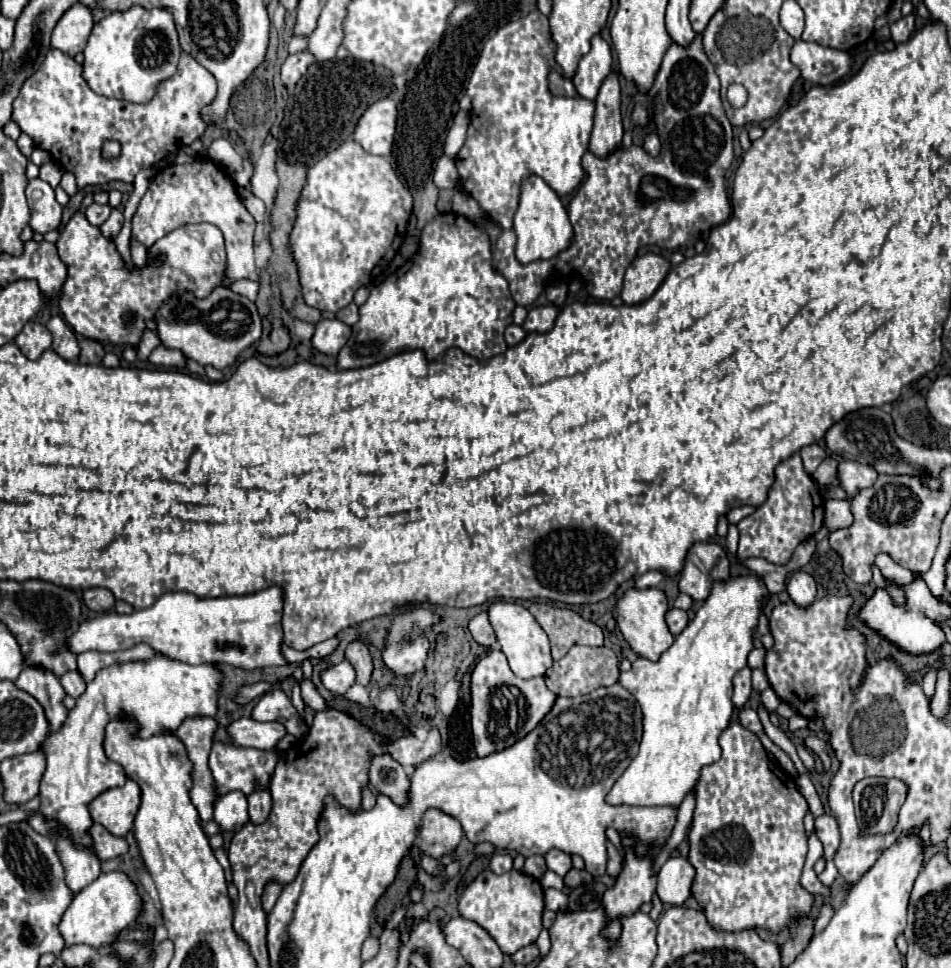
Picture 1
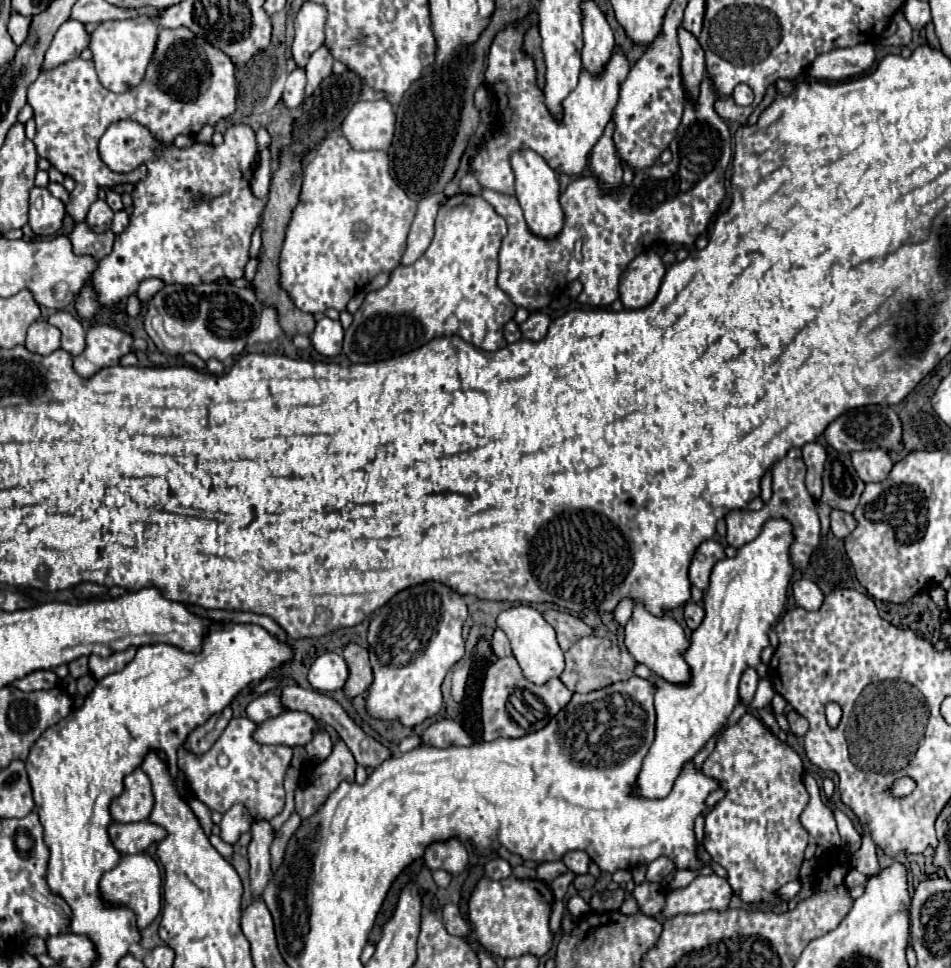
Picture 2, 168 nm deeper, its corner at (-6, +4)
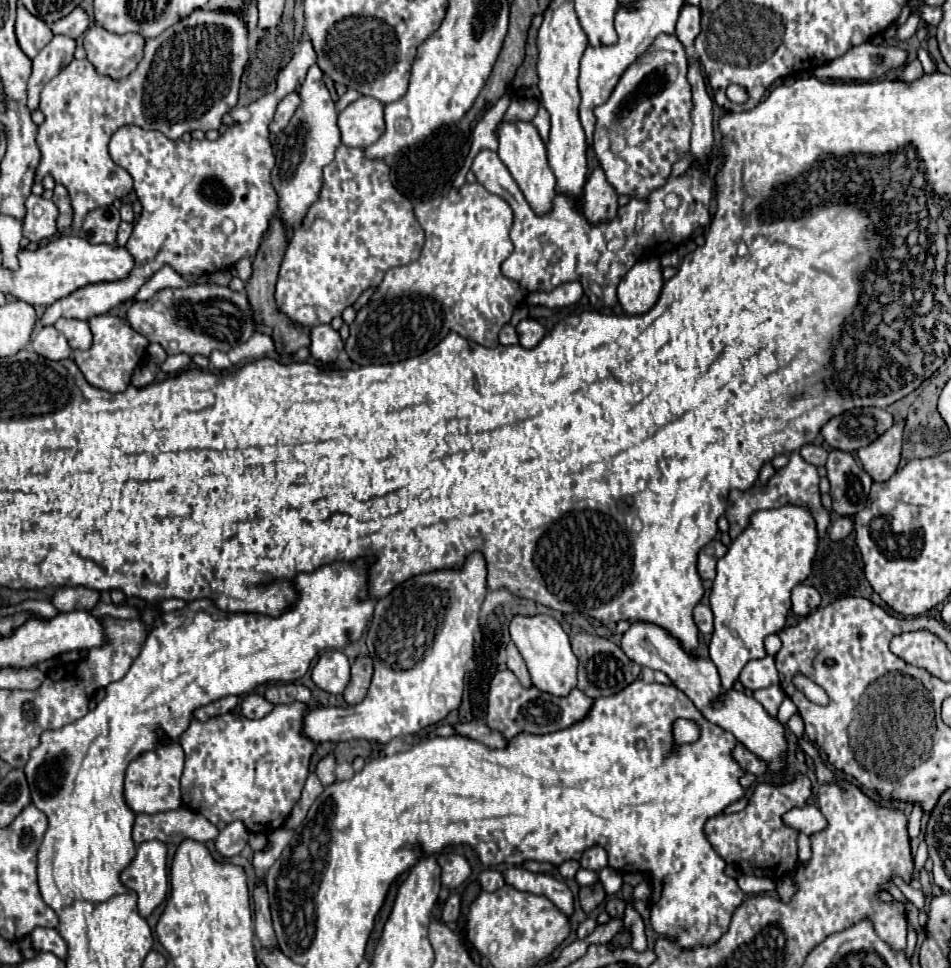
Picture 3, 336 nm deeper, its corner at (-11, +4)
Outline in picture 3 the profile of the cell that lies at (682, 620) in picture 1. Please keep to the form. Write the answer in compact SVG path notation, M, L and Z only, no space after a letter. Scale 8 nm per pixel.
M697 604L695 610L693 610L693 614L695 614L697 628L703 634L711 634L713 632L713 612L711 612L711 608L705 606L705 604Z

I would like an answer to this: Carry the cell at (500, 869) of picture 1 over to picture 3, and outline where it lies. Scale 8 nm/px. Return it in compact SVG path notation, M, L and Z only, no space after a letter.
M487 868L481 876L479 876L479 882L483 886L483 890L487 892L493 892L497 888L501 888L505 884L505 876L501 870L493 870L493 868Z

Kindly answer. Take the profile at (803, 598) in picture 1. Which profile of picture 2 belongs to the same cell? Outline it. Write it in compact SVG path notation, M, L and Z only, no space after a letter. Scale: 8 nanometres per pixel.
M804 578L792 584L792 594L794 594L796 604L804 610L818 610L824 600L822 590L814 582L804 580Z

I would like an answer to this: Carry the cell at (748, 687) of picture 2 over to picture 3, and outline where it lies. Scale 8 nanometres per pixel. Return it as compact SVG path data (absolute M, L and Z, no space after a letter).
M765 656L761 660L751 660L741 676L739 676L739 682L749 688L749 690L761 690L761 688L767 688L771 684L779 684L779 678L777 678L777 670L775 670L775 662L771 656Z

